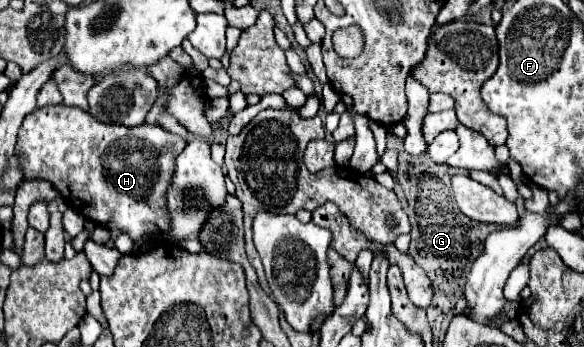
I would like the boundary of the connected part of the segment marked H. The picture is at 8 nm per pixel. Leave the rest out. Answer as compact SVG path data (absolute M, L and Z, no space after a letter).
M64 104L36 108L22 122L16 142L16 154L22 162L26 180L48 180L64 198L64 202L80 216L96 226L108 230L120 230L132 240L142 236L168 234L172 228L172 216L166 206L166 194L172 184L176 156L184 150L186 142L160 126L134 126L126 128L120 124L96 122L86 110L68 108Z

